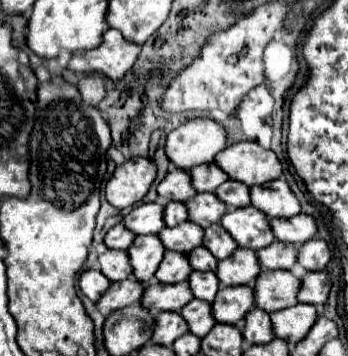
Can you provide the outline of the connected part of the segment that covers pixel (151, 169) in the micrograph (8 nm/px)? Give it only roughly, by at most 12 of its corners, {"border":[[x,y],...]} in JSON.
{"border":[[135,156],[105,186],[119,210],[143,200],[157,176],[151,158]]}

